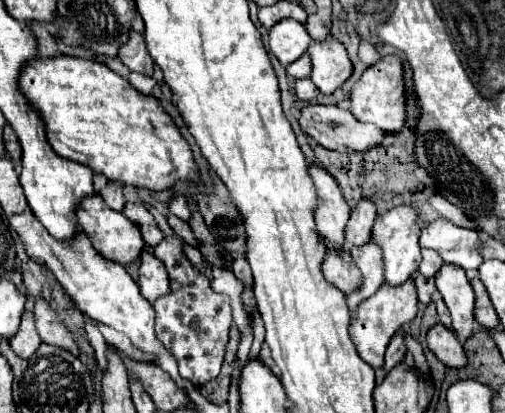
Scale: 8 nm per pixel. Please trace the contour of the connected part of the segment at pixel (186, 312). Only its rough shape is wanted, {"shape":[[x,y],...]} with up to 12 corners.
{"shape":[[154,247],[170,275],[156,335],[196,387],[220,373],[230,301],[182,253]]}

